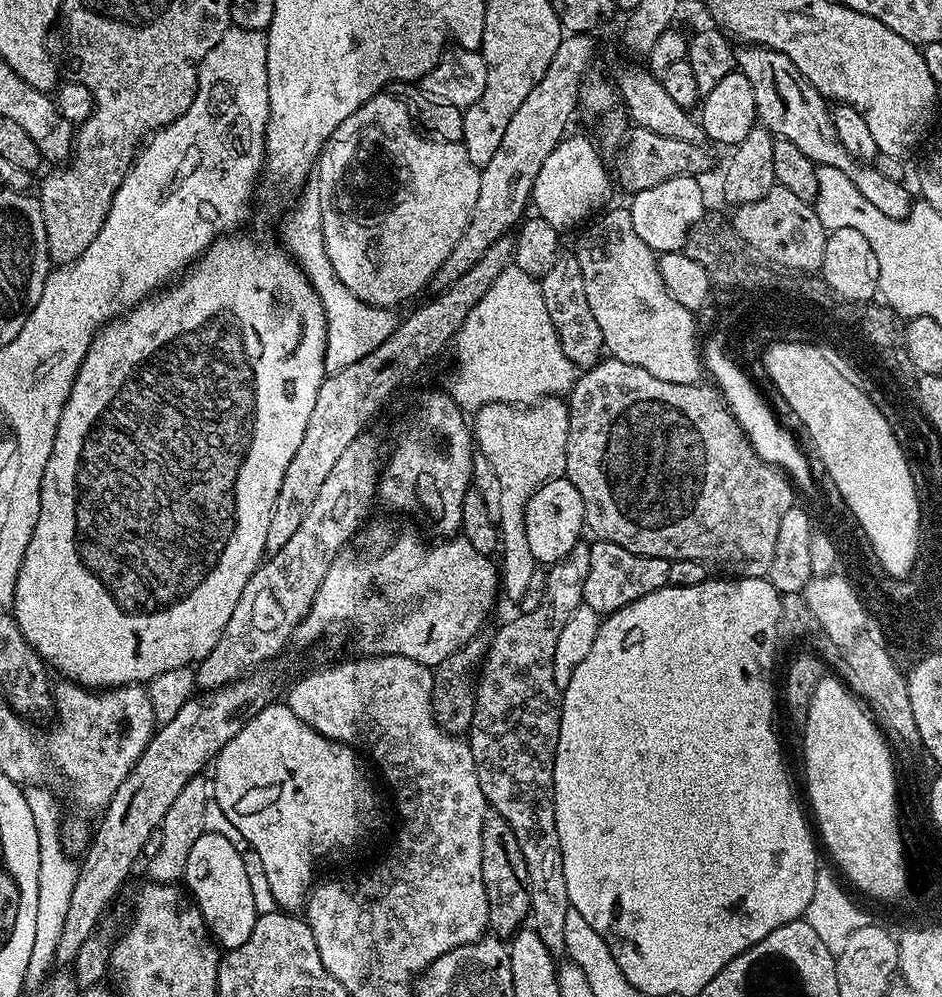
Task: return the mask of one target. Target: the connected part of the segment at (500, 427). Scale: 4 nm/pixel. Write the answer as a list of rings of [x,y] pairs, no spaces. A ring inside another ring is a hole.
[[[541,398],[527,406],[515,404],[483,404],[474,412],[470,424],[470,431],[474,437],[475,447],[482,460],[494,468],[498,476],[499,485],[502,486],[502,520],[498,525],[498,571],[502,577],[503,595],[508,595],[512,602],[519,602],[523,591],[529,585],[530,574],[538,567],[534,553],[526,539],[526,522],[522,519],[524,507],[537,490],[546,482],[564,476],[566,470],[566,442],[570,430],[568,406],[560,398]]]

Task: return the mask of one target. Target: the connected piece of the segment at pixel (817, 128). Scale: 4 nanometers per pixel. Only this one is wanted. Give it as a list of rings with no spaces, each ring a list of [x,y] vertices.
[[[740,46],[736,48],[736,68],[750,78],[750,86],[754,90],[754,106],[759,127],[771,132],[773,137],[794,142],[806,158],[810,158],[818,166],[834,166],[842,170],[850,182],[874,206],[882,210],[886,218],[905,220],[914,207],[912,196],[908,193],[907,183],[899,184],[885,178],[874,166],[854,159],[846,154],[846,146],[838,142],[838,134],[832,125],[832,114],[824,95],[817,90],[807,78],[778,50],[770,50],[763,46]]]

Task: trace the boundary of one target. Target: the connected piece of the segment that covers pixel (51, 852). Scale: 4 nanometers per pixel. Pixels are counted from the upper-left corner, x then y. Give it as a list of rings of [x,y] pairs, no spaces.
[[[47,786],[24,788],[26,806],[30,806],[30,814],[34,817],[34,830],[38,830],[38,919],[34,925],[34,950],[30,950],[33,973],[47,973],[53,967],[58,938],[62,938],[62,925],[66,922],[66,910],[70,910],[70,894],[74,894],[74,882],[80,873],[73,853],[66,850],[65,841],[64,844],[60,841],[60,806],[56,796],[57,793]]]

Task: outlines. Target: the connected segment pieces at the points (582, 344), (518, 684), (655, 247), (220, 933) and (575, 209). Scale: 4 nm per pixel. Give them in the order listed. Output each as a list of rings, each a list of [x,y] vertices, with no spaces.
[[[565,255],[540,280],[542,298],[546,302],[546,314],[557,331],[558,342],[561,343],[562,353],[577,369],[587,370],[600,363],[606,349],[602,330],[598,330],[598,321],[590,311],[590,302],[586,302],[586,282],[582,274],[582,266],[578,266],[575,255]]]
[[[581,542],[566,554],[557,564],[547,569],[545,594],[542,595],[542,603],[533,613],[519,613],[514,615],[509,624],[504,624],[500,629],[495,629],[492,637],[492,645],[484,656],[484,662],[478,669],[476,682],[476,705],[474,706],[474,718],[466,733],[466,739],[470,750],[474,754],[474,766],[478,774],[478,786],[482,786],[482,794],[488,801],[491,811],[497,812],[514,830],[514,838],[518,838],[518,846],[522,850],[522,858],[526,862],[528,871],[528,893],[530,894],[530,926],[542,938],[542,942],[553,954],[560,954],[565,951],[564,939],[566,938],[566,914],[570,907],[568,895],[566,894],[566,870],[562,870],[562,850],[558,842],[558,826],[554,818],[554,758],[558,746],[558,730],[560,729],[560,702],[562,689],[554,682],[554,646],[558,646],[558,634],[562,634],[562,626],[566,626],[566,618],[578,610],[578,606],[584,602],[584,583],[586,582],[586,570],[590,570],[590,547],[587,543]]]
[[[679,176],[670,178],[670,182],[658,182],[658,186],[650,186],[650,190],[642,190],[631,197],[630,211],[634,222],[634,234],[646,242],[653,252],[679,252],[685,247],[688,234],[701,223],[704,216],[704,192],[700,189],[701,181],[695,176]]]
[[[206,831],[200,835],[198,842],[194,842],[194,847],[190,849],[183,883],[188,884],[187,895],[198,906],[212,939],[221,949],[237,948],[246,942],[246,938],[250,938],[250,930],[254,930],[258,915],[254,893],[250,891],[250,882],[242,867],[242,852],[234,850],[227,838]]]
[[[565,135],[558,146],[554,146],[552,153],[546,157],[546,162],[542,162],[542,170],[538,170],[538,178],[534,178],[532,187],[531,207],[558,230],[579,229],[585,221],[595,217],[605,207],[603,204],[612,192],[612,184],[614,188],[610,168],[608,170],[600,157],[601,149],[595,143],[592,145],[584,136],[572,135]]]

